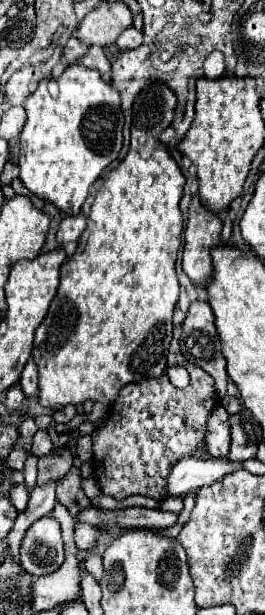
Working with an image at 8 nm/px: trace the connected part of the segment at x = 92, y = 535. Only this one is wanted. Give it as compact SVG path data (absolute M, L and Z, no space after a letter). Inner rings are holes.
M75 522L75 544L81 548L81 550L91 550L97 546L97 538L99 538L99 532L91 526L91 524L85 524L85 522Z

